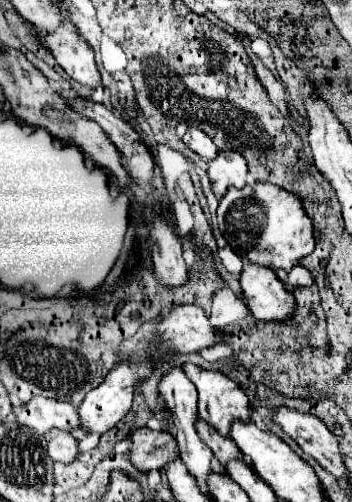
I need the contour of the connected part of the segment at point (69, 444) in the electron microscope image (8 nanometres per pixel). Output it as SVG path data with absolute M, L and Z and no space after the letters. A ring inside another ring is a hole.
M54 429L54 431L48 431L44 437L48 441L48 455L54 461L70 463L78 455L78 441L68 431Z

